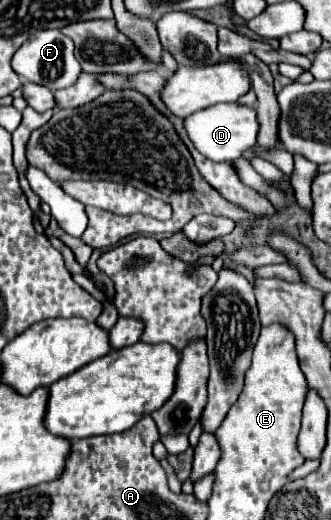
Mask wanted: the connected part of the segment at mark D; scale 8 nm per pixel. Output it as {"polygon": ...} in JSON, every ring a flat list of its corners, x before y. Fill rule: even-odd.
{"polygon":[[215,104,215,108,199,110,185,118,187,134,193,140,195,148,211,160,237,160,243,156,245,150,257,144,257,110,253,106,243,104]]}

